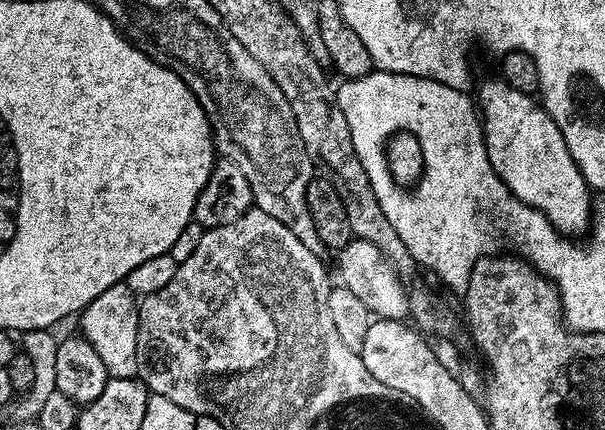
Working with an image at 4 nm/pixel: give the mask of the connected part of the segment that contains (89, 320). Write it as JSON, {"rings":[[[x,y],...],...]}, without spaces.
{"rings":[[[122,283],[107,287],[99,299],[95,299],[79,314],[81,320],[80,336],[84,337],[95,351],[99,351],[99,359],[103,359],[103,367],[110,377],[137,377],[137,340],[139,339],[139,319],[137,307],[139,298]]]}

